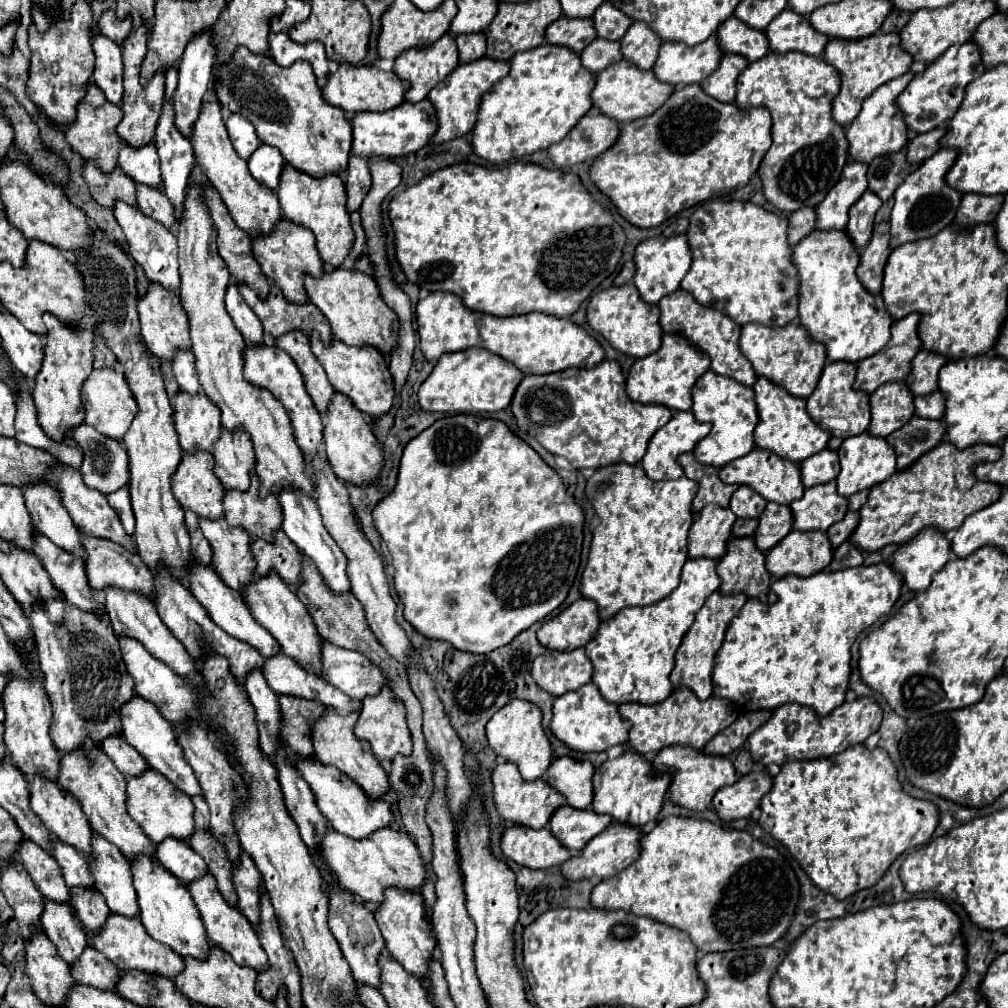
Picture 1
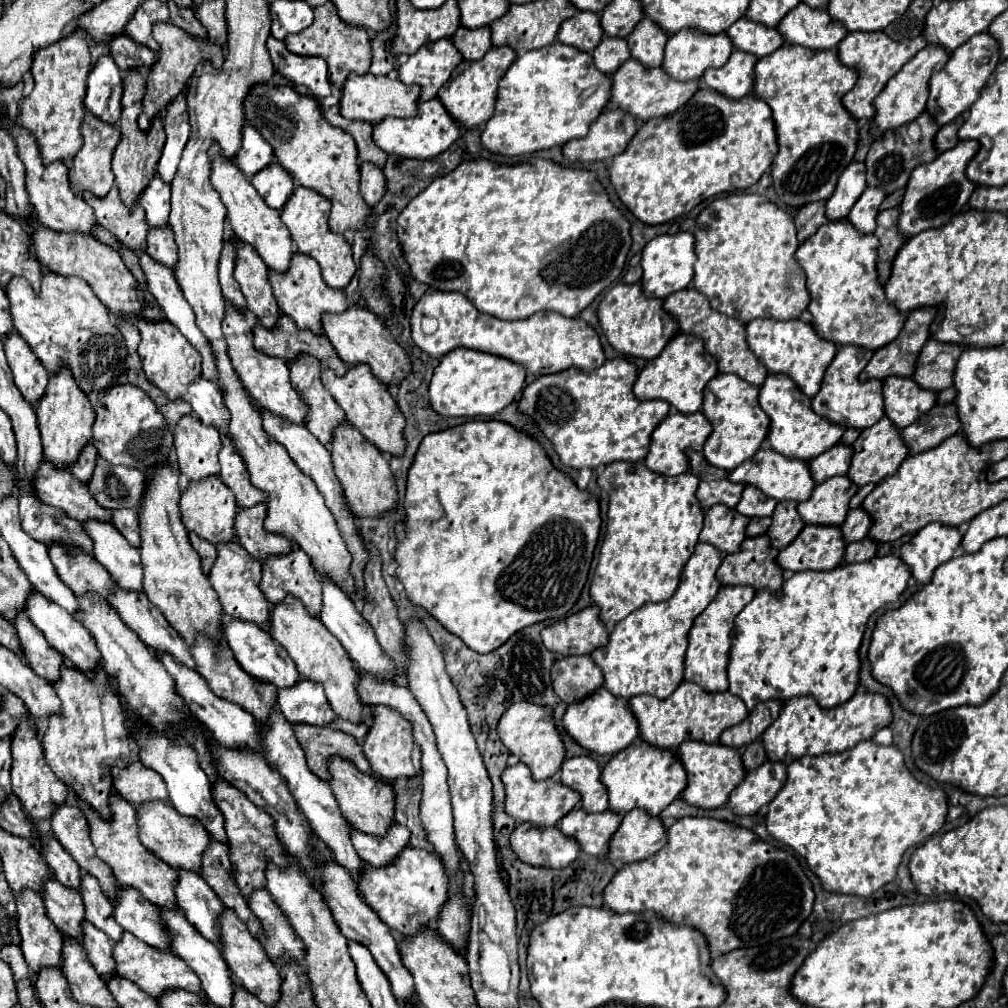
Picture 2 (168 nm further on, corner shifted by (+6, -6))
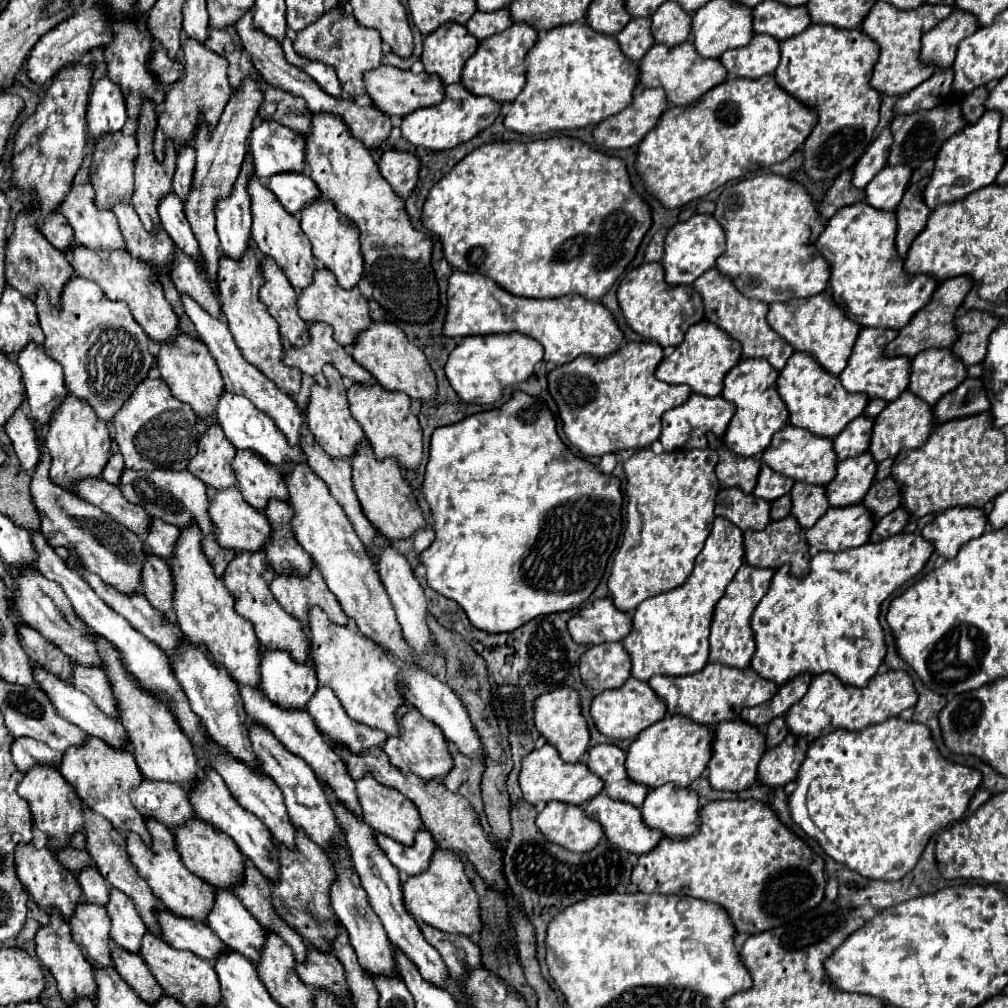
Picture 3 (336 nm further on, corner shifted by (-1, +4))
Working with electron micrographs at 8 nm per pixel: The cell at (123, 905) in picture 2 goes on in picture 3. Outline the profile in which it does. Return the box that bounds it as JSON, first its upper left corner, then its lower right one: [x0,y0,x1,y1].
[156,910,228,962]

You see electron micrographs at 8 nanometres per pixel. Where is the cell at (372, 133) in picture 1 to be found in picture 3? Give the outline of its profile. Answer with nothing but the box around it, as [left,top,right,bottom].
[402,84,500,150]

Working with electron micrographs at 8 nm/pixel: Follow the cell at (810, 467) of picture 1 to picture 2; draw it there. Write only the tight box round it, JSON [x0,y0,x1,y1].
[809,444,853,484]

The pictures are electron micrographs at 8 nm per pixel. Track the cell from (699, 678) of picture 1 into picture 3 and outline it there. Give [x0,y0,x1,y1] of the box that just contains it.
[710,564,774,668]

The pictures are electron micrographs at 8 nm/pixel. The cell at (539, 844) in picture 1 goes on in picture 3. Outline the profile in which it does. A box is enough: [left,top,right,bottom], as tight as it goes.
[536,802,604,852]

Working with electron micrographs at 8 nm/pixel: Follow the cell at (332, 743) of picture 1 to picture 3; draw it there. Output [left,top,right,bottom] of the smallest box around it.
[356,774,424,846]

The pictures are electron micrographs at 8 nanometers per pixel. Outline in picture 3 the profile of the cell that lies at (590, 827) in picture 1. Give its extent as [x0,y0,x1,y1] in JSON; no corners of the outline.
[586,794,664,854]

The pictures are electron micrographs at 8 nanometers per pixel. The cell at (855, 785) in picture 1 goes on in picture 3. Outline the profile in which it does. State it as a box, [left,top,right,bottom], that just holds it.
[790,718,982,880]

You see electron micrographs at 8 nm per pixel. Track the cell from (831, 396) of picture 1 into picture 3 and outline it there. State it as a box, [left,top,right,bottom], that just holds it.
[840,330,912,402]

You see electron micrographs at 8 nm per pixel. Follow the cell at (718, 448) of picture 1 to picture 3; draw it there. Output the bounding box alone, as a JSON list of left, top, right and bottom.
[722,358,788,456]

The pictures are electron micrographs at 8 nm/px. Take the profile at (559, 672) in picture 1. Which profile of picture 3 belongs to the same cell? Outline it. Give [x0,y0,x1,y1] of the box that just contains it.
[580,642,632,694]

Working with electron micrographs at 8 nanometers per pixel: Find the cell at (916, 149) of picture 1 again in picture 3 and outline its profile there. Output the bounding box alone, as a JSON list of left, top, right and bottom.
[962,86,988,124]

